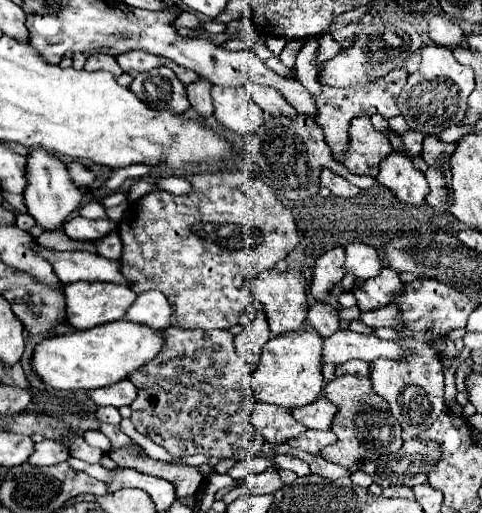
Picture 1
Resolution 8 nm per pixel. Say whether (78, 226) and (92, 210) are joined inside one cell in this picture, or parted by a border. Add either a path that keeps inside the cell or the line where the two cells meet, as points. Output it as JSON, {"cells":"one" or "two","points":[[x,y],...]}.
{"cells":"two","points":[[80,215],[82,217],[85,217],[86,219],[109,219]]}

